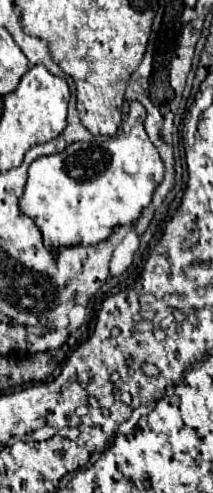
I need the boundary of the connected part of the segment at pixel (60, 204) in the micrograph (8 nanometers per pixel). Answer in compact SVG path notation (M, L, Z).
M131 102L129 116L115 138L103 140L99 148L95 148L95 142L75 142L59 154L37 158L29 166L19 210L41 230L47 250L99 244L117 226L137 224L165 172L161 156L143 128L143 120L145 108L139 102Z

